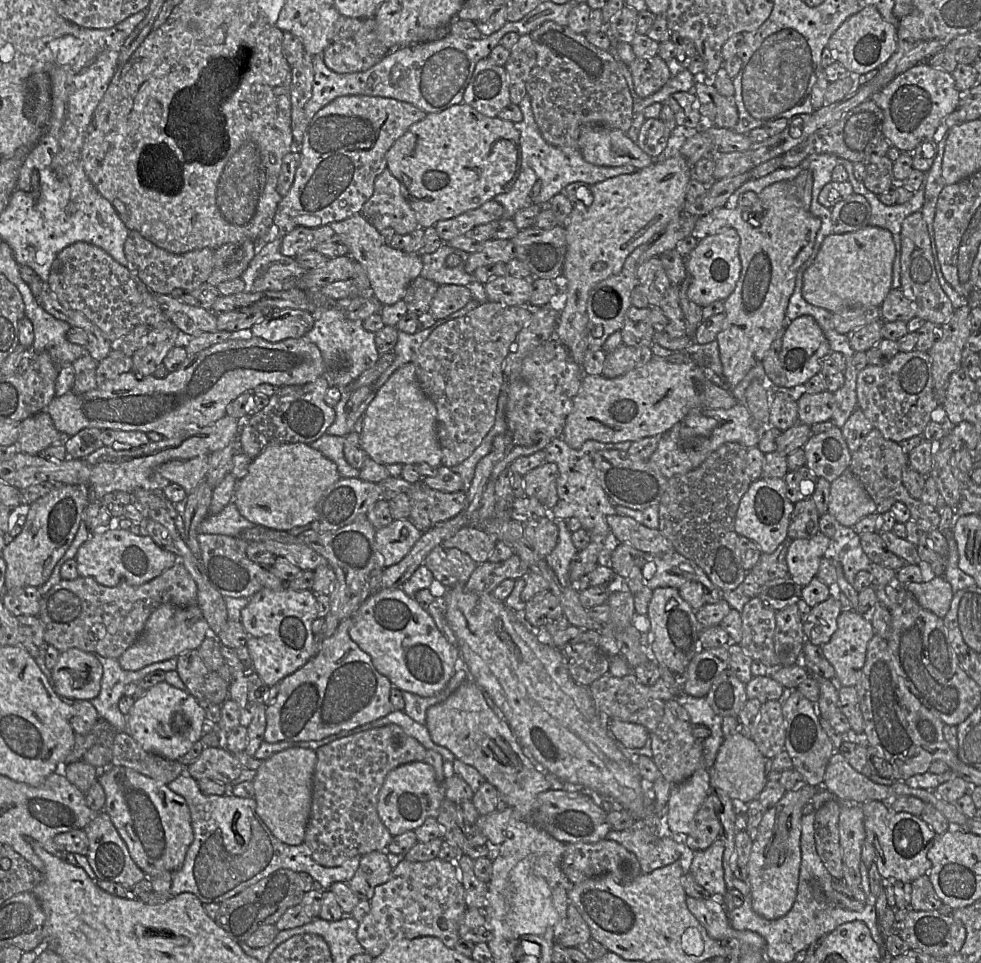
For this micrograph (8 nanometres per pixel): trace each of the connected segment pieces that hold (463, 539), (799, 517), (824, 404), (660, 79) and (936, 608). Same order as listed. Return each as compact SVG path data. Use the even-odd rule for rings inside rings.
M468 525L441 545L445 548L457 548L481 564L488 561L497 541L496 536L486 533L479 527Z
M812 498L795 503L790 517L788 537L792 540L812 538L820 532L819 517L820 515Z
M803 392L798 400L799 422L811 427L816 423L828 421L835 411L835 404L833 392Z
M636 57L629 65L634 89L640 98L658 92L672 77L668 65L660 57Z
M942 576L921 583L909 583L904 588L913 594L919 605L944 618L954 596L951 585Z

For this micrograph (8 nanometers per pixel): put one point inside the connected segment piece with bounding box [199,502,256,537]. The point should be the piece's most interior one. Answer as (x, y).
(229, 521)

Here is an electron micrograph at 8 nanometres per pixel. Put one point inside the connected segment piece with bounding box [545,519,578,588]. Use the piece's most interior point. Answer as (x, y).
(559, 560)

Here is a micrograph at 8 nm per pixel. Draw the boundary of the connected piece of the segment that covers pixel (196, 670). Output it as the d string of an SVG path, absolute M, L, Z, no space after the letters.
M198 649L188 650L176 659L177 673L197 701L222 705L229 698L230 683L203 662Z

